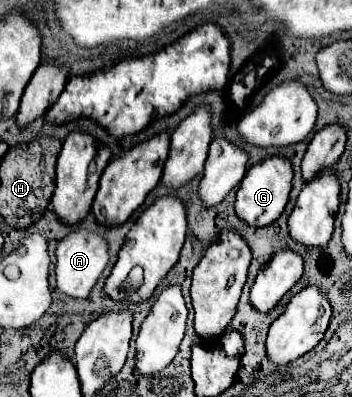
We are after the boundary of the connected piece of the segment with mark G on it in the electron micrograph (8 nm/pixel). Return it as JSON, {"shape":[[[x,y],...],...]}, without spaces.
{"shape":[[[274,156],[274,158],[268,158],[264,162],[254,164],[246,172],[246,176],[240,184],[240,190],[236,192],[236,204],[234,204],[236,216],[240,220],[244,220],[246,224],[256,226],[256,228],[272,224],[284,212],[284,206],[288,202],[288,194],[292,190],[292,176],[294,176],[292,164],[286,158]]]}

